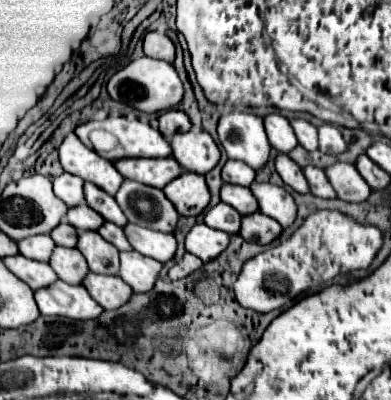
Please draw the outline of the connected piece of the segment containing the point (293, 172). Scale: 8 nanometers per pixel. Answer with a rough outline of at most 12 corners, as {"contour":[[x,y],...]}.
{"contour":[[288,154],[274,158],[276,172],[296,192],[308,192],[302,168]]}

